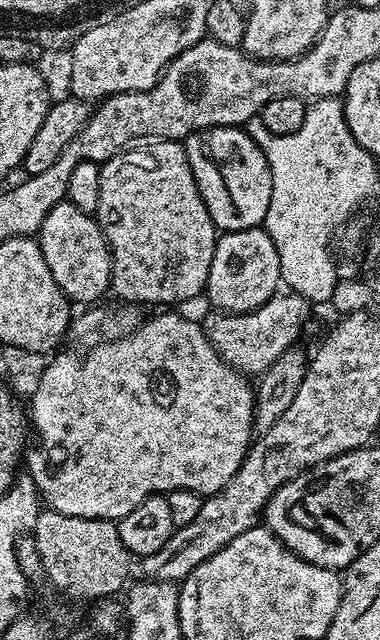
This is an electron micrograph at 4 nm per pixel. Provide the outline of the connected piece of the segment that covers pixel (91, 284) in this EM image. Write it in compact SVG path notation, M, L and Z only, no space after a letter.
M69 201L60 202L48 213L48 217L44 217L44 225L38 230L36 238L56 285L60 285L67 299L75 304L94 305L102 294L110 291L110 246L106 244L94 215L80 213L80 209Z

